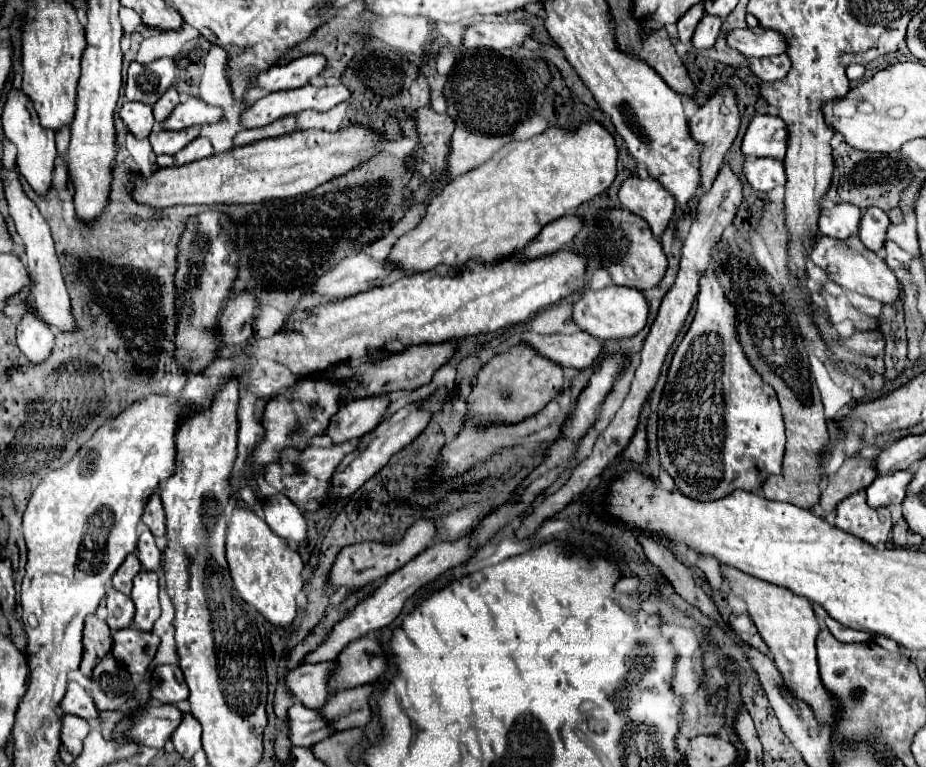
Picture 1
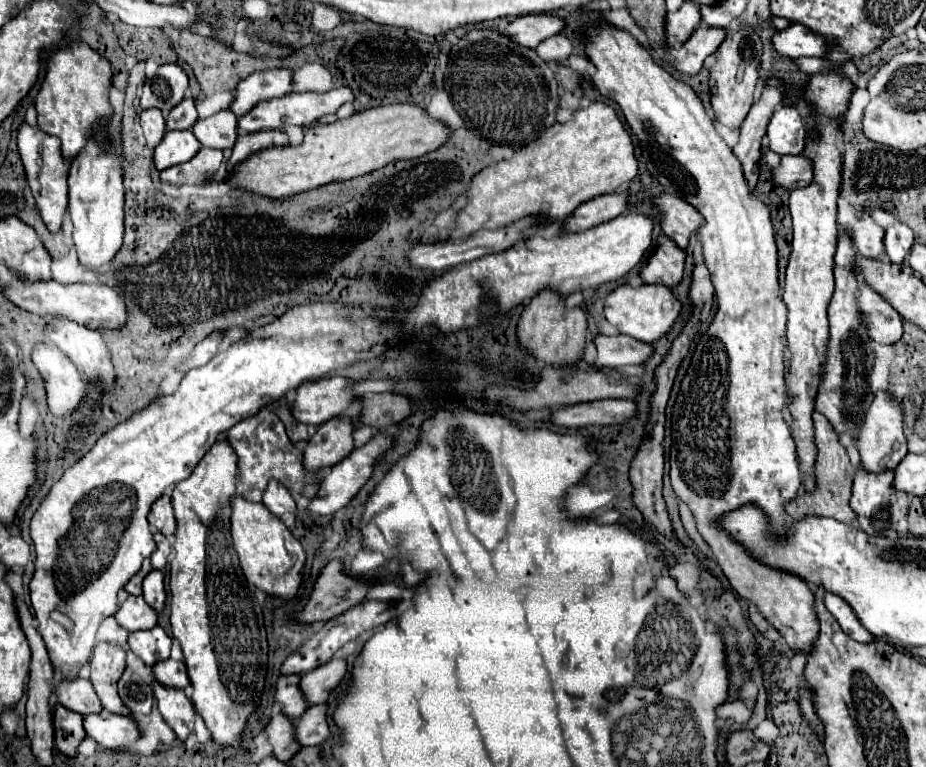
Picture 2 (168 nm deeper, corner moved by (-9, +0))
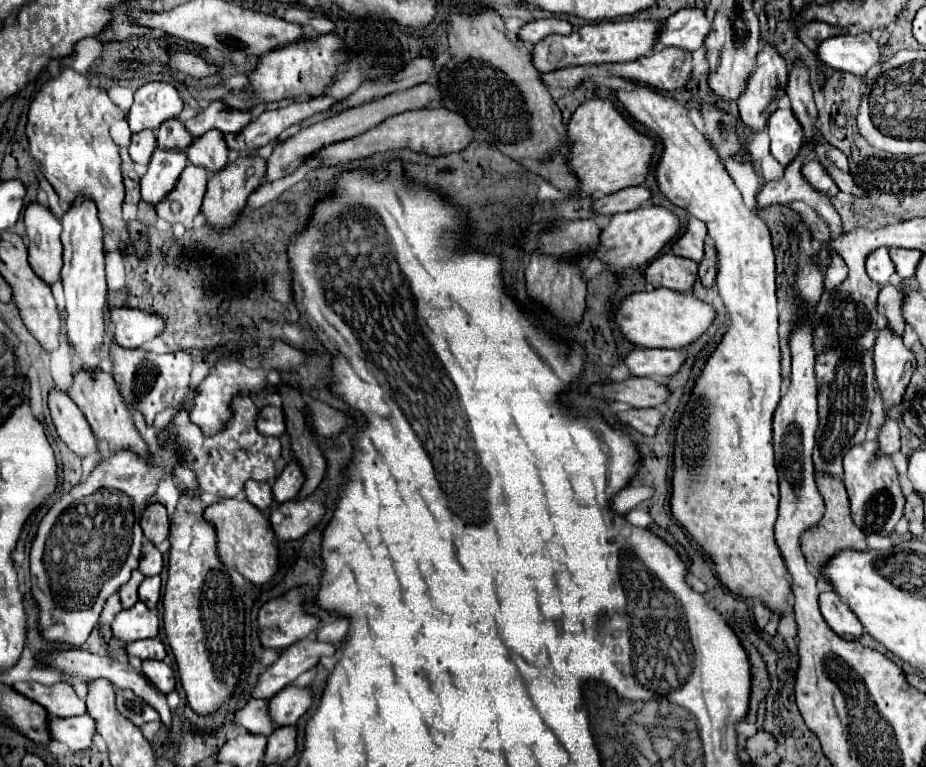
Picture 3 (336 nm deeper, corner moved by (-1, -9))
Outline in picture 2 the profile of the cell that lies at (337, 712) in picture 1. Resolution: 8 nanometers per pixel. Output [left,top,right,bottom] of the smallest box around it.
[294,705,328,745]

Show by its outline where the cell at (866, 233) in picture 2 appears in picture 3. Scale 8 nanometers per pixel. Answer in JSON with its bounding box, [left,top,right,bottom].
[866,248,896,286]

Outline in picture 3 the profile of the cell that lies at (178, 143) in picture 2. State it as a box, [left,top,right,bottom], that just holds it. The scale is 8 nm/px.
[140,150,186,204]

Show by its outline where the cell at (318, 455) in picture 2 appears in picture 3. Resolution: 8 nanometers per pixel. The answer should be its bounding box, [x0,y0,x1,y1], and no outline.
[272,460,304,504]

